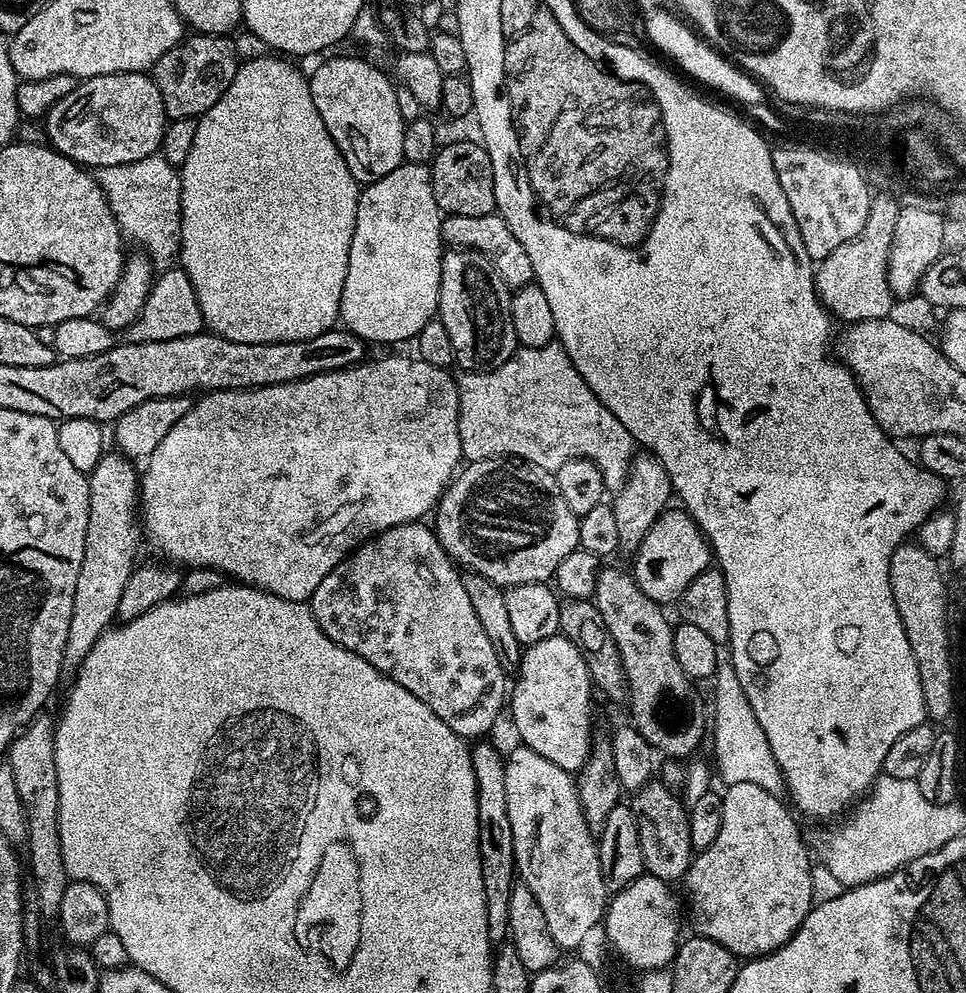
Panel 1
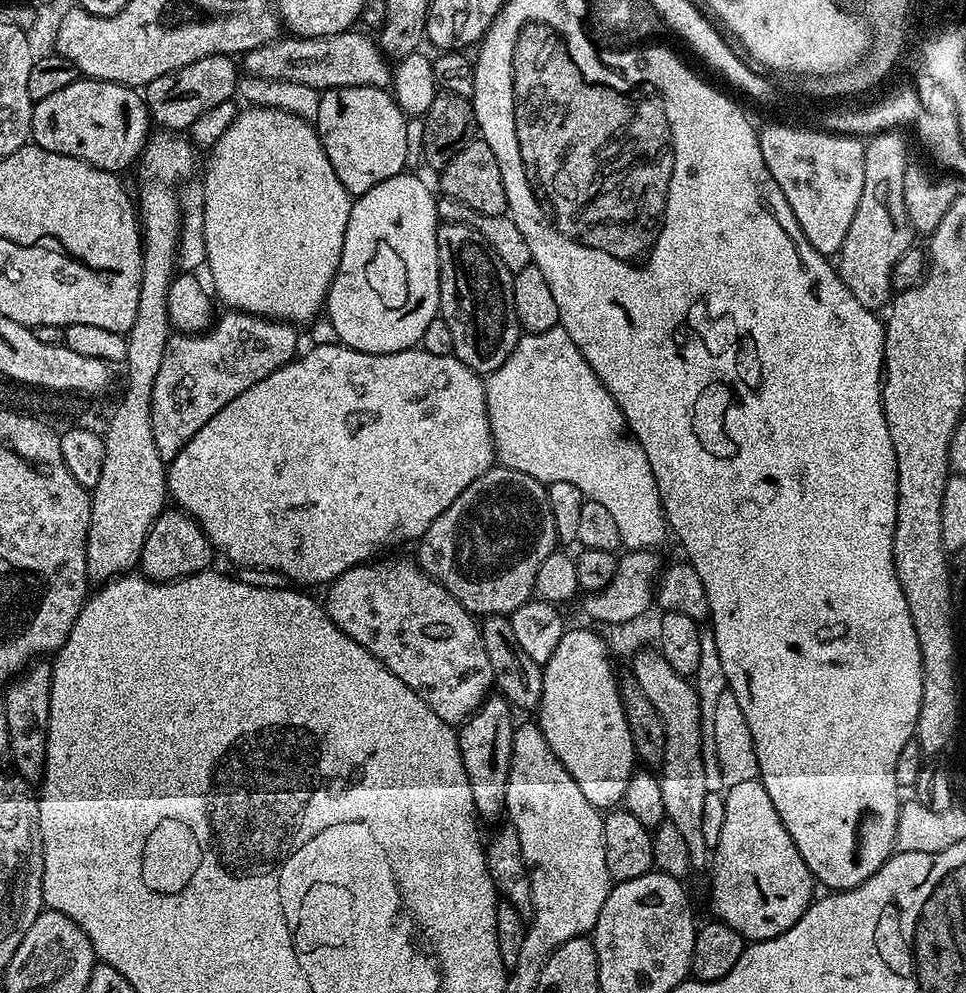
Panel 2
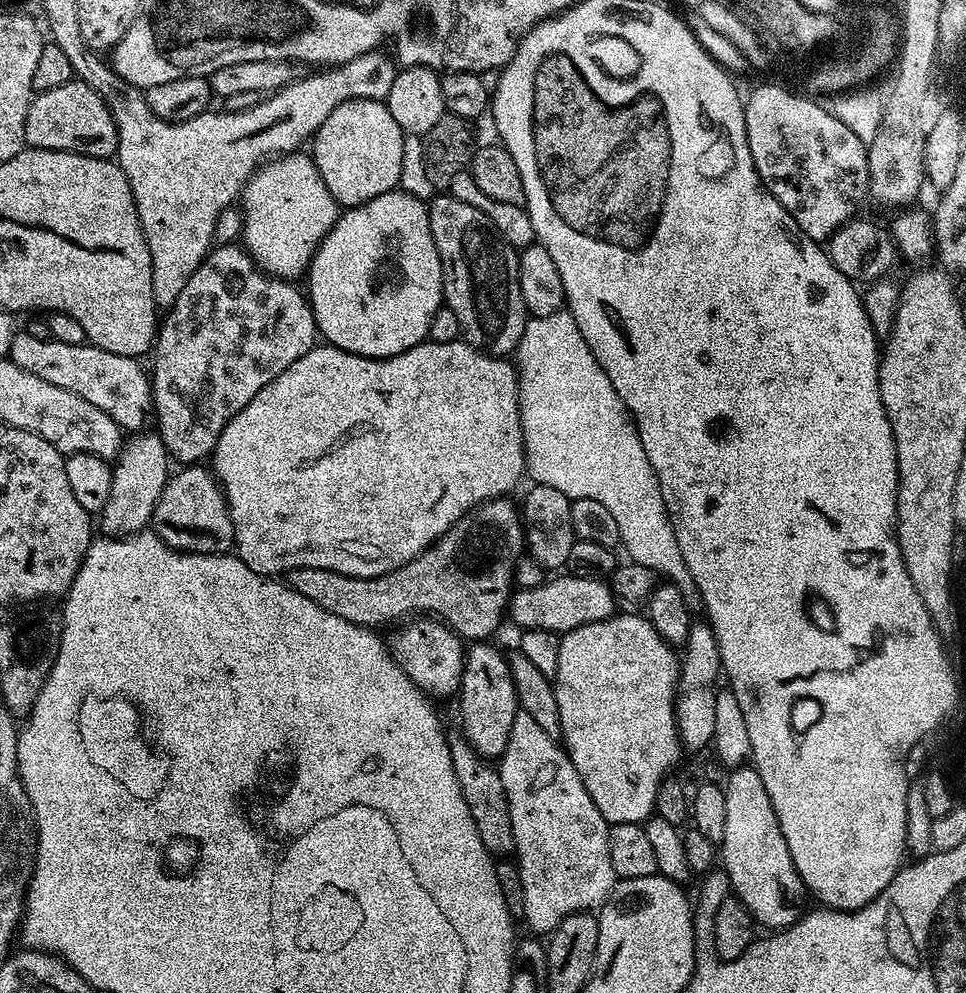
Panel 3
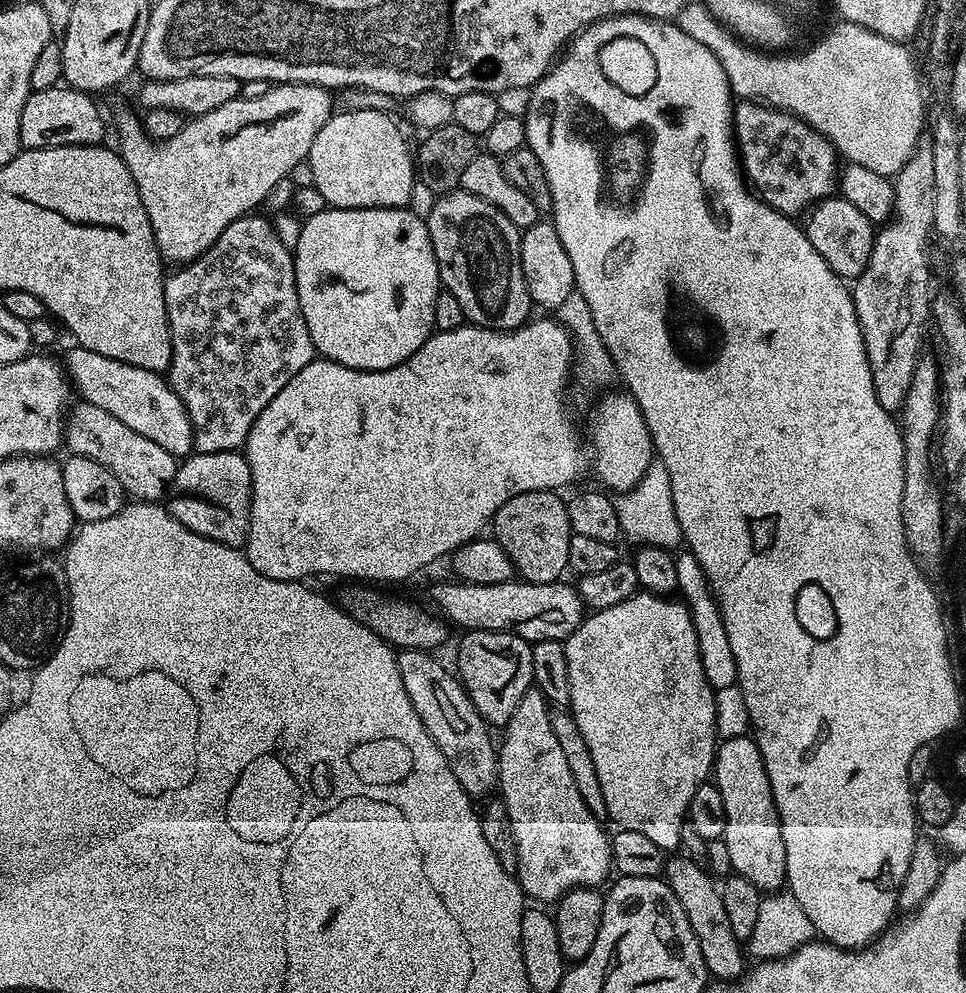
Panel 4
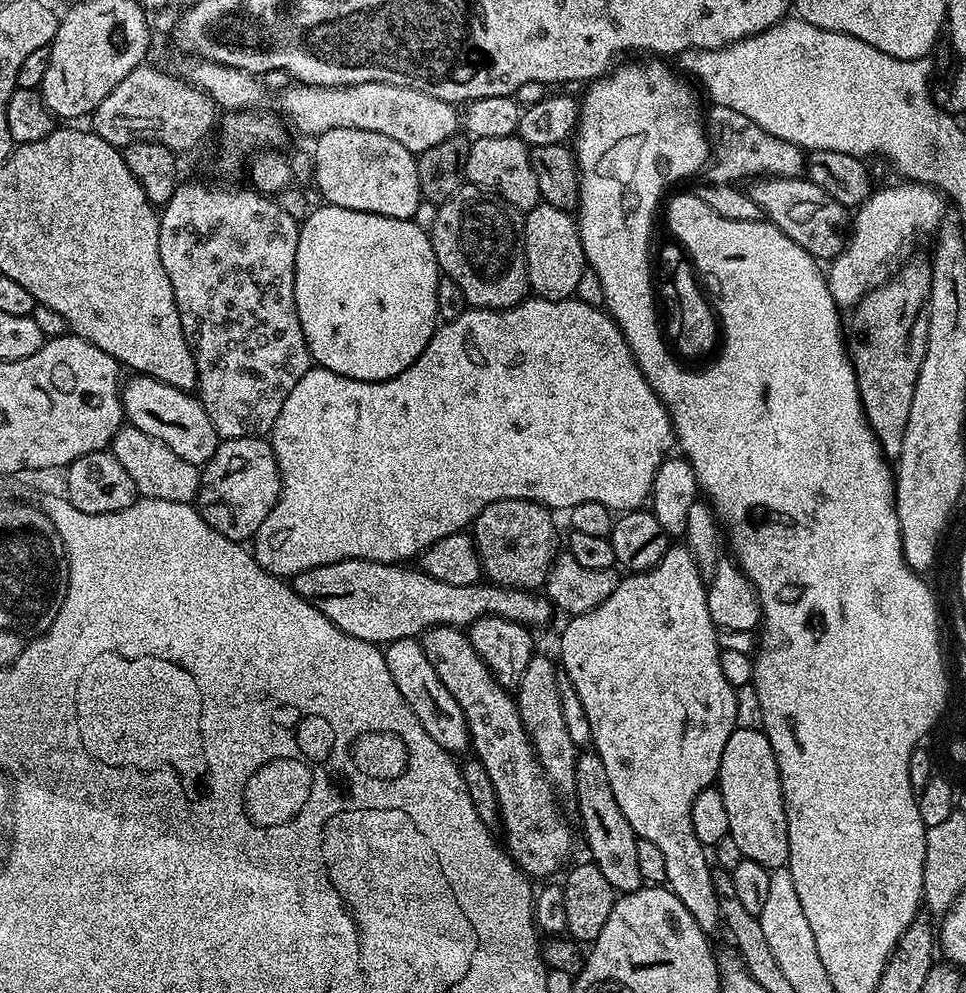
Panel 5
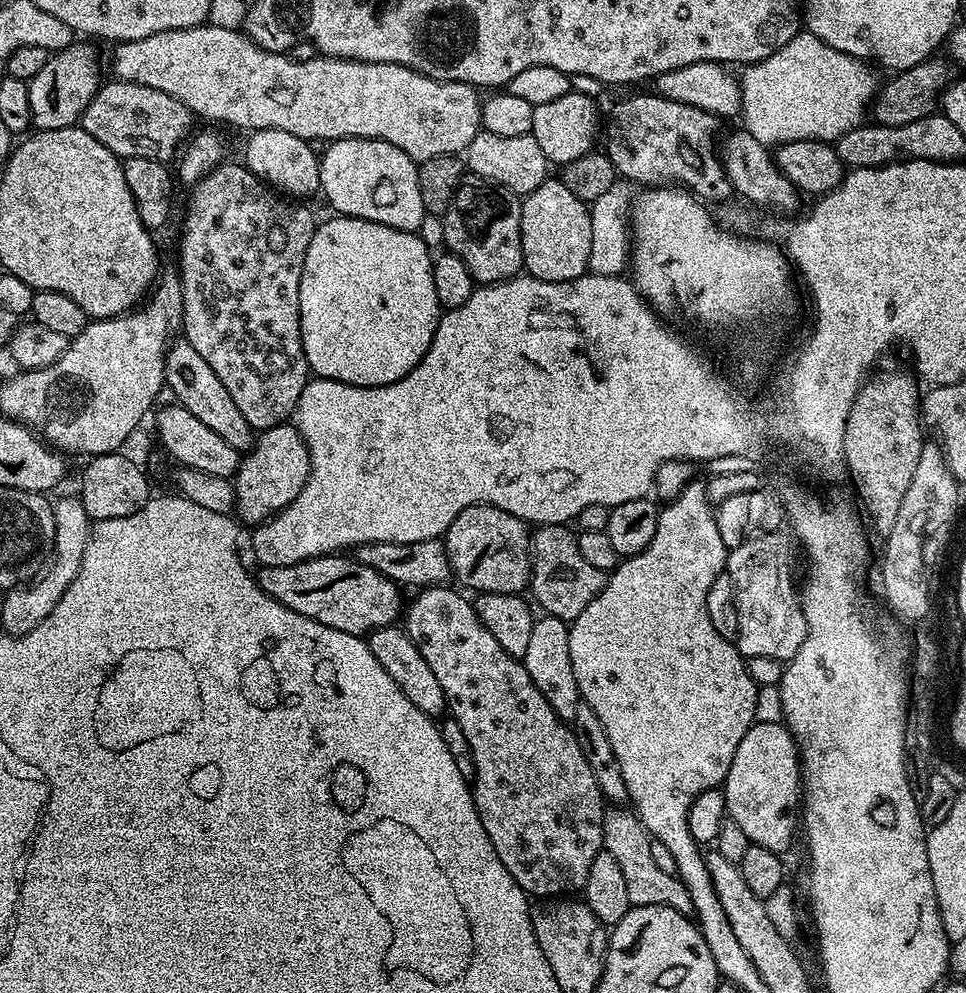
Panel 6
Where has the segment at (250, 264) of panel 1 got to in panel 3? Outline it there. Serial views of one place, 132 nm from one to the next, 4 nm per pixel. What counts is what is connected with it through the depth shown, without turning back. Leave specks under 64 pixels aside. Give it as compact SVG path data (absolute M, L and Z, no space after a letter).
M297 150L287 156L277 156L256 169L256 173L249 178L248 185L244 187L242 211L242 244L251 254L252 261L268 275L292 282L297 279L295 276L303 277L307 273L308 265L311 264L318 246L336 224L338 205L330 190L326 190L326 182L322 182L322 174L318 174L311 155Z

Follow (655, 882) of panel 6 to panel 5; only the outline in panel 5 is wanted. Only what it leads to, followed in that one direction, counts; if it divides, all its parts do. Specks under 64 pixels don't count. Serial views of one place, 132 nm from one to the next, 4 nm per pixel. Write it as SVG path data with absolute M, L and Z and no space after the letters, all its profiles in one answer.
M584 750L576 757L574 766L574 799L580 811L580 824L584 827L584 840L588 843L591 863L602 870L602 875L610 881L617 893L633 892L644 884L642 870L638 870L638 837L636 831L626 822L626 814L618 807L606 766L595 750Z

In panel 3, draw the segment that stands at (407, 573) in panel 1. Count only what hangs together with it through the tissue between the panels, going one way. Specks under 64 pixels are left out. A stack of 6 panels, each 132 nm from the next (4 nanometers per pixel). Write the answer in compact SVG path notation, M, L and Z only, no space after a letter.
M412 618L401 623L396 630L392 637L387 637L386 643L402 671L425 694L431 694L433 697L455 697L460 690L460 679L464 669L465 641L439 618Z

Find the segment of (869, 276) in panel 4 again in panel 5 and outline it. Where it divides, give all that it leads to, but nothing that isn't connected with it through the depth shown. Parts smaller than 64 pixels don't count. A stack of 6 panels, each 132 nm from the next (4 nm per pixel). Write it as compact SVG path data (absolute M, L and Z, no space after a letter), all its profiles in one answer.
M927 259L912 260L906 264L860 299L851 313L852 332L850 328L846 340L864 417L888 458L899 457L902 450L902 434L906 434L910 402L914 398L914 382L918 382L918 370L922 366L928 341L932 268Z

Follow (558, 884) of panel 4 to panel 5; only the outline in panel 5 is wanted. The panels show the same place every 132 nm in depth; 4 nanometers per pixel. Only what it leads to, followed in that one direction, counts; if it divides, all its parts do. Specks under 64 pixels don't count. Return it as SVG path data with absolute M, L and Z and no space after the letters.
M534 654L530 658L530 666L526 666L526 674L522 674L522 682L514 689L514 699L520 711L522 726L530 738L533 750L536 751L542 770L548 775L548 781L552 783L557 793L572 794L576 790L574 766L578 749L574 746L574 742L570 742L566 721L562 718L562 698L558 690L561 677L558 675L557 661L553 657L552 660L540 654Z

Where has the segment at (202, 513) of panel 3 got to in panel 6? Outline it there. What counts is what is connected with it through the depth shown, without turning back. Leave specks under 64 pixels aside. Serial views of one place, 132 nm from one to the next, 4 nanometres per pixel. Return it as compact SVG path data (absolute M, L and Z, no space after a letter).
M285 422L276 428L263 429L240 461L234 477L236 491L235 515L241 521L260 526L272 519L277 512L299 500L310 474L310 454L300 436L299 427Z

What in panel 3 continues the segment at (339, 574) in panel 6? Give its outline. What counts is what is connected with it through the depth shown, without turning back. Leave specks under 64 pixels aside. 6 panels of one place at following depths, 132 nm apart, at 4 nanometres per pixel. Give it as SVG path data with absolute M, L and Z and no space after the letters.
M579 574L560 576L557 580L545 579L542 586L513 591L508 601L507 615L517 624L517 629L541 628L557 634L586 626L590 622L602 622L617 611L618 601L611 587L603 579Z

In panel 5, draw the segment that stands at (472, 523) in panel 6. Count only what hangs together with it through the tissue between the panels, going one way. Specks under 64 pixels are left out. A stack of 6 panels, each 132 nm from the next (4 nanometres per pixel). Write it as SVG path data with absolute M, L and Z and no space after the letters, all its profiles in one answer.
M499 500L483 508L470 525L470 535L480 555L483 575L501 588L543 589L548 579L548 571L558 555L556 524L552 521L552 516L549 509L534 503L533 500Z

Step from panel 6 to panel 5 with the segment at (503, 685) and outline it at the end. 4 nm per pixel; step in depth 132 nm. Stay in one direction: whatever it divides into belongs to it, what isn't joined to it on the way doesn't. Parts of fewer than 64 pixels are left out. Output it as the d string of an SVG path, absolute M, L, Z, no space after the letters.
M445 624L434 626L422 633L419 642L424 648L426 659L430 661L430 666L434 666L434 674L438 674L438 678L442 678L442 686L446 686L446 690L450 690L454 702L458 702L458 706L462 706L462 714L466 714L471 751L474 753L475 759L480 760L482 766L486 768L491 781L494 782L500 807L500 824L502 831L505 832L503 843L506 845L508 855L520 867L521 872L529 878L537 878L536 876L555 877L552 875L560 867L563 869L569 863L567 860L568 851L572 848L572 832L564 825L564 812L556 805L558 793L552 787L552 783L548 781L548 775L544 773L538 762L536 751L533 750L530 738L522 726L522 718L513 693L492 677L492 671L486 666L486 662L482 662L478 650L474 650L467 631L451 628Z

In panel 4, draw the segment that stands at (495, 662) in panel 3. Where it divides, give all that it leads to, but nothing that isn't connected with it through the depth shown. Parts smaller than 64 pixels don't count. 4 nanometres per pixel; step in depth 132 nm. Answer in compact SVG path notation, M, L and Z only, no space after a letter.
M474 628L463 633L456 648L455 675L468 692L470 702L482 714L489 726L503 726L510 722L522 694L533 687L534 654L532 644L513 632L495 632Z

